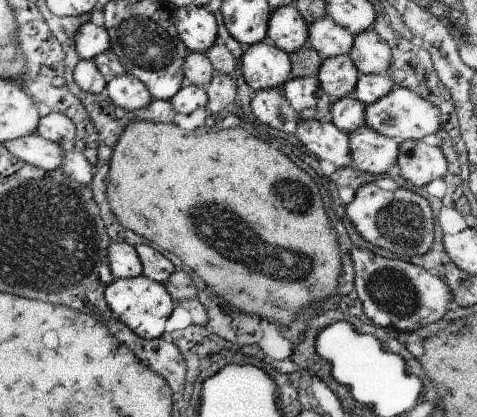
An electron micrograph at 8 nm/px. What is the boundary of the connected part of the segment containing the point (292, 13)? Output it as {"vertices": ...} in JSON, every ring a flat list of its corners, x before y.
{"vertices":[[281,6,279,10,271,10,271,18,267,24,267,42,281,48,287,54,301,50,307,44,309,26,295,6]]}

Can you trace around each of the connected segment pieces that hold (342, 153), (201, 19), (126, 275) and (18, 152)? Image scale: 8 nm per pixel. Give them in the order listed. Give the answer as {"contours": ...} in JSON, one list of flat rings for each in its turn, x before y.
{"contours":[[[307,120,297,126,297,132,293,134,297,138,297,148,311,154,317,160,327,160,335,168,351,166,351,148,349,148,349,136,347,132,341,132,335,124,319,122,319,120]],[[171,8,171,22,177,28,187,52,205,54,217,40,217,20,203,8]],[[111,244,109,246,109,270,115,280,131,280,143,274,143,266,135,246]],[[31,134,25,138,15,138,11,142,3,144,13,156,19,160,37,166,41,170,53,172,59,170,63,164,63,150,59,144,45,140,41,134]]]}

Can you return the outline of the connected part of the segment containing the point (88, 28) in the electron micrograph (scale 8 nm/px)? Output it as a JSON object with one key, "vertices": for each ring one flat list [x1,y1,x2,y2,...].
{"vertices":[[91,22,81,24,73,40,75,40,75,50,81,60,93,60,97,54,107,52,111,48,109,32]]}

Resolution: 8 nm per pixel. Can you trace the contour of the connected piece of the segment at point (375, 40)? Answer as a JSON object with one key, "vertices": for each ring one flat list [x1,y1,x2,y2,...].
{"vertices":[[373,28,353,36,353,48,349,56,355,62,359,74,383,74,391,66,389,46]]}

